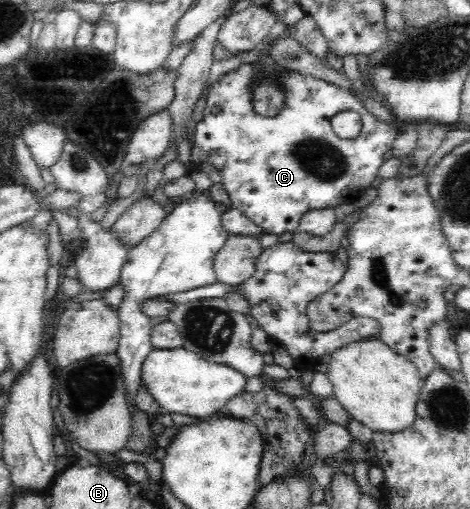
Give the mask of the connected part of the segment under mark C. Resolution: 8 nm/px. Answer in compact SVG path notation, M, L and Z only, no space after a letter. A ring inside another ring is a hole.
M241 64L237 70L225 74L215 82L205 95L207 104L202 112L203 120L197 122L193 134L191 160L199 172L209 175L214 184L221 184L231 199L231 208L241 211L255 225L263 228L267 234L294 233L302 216L319 209L333 209L339 204L353 203L378 177L379 167L385 159L385 152L392 147L397 130L370 114L353 94L347 90L314 78L309 73L277 72L277 76L267 76L267 82L261 74L259 64ZM263 83L275 83L284 92L284 106L275 117L260 116L254 110L254 91ZM353 110L360 115L362 128L357 138L343 140L332 129L331 118L339 112ZM219 150L225 155L225 168L214 172L208 161L209 153Z

